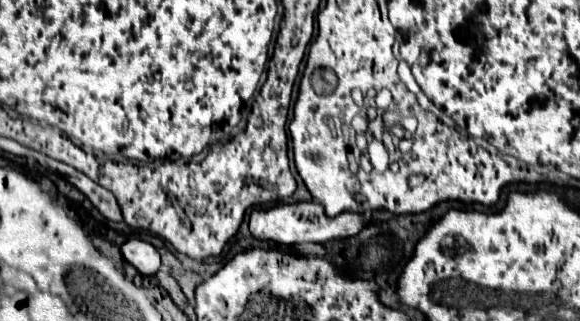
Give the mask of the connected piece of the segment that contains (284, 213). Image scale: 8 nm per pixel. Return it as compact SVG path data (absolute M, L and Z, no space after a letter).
M297 202L297 204L277 204L269 210L253 210L249 230L257 240L275 242L279 246L293 246L303 242L329 242L337 238L355 236L363 226L367 226L367 218L355 212L343 212L343 216L327 218L321 204L315 202Z

